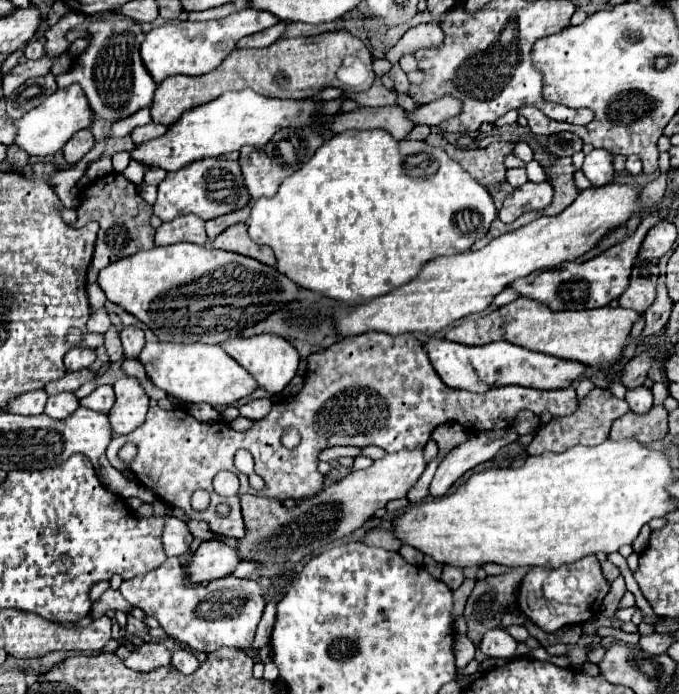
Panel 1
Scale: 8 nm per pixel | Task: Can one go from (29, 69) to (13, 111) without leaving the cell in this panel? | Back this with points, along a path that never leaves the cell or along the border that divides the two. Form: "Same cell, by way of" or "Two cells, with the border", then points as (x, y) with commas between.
Two cells, with the border (6, 98), (10, 97), (21, 85), (23, 85), (23, 83), (25, 83), (25, 81), (28, 81), (33, 77), (48, 75), (50, 72)

